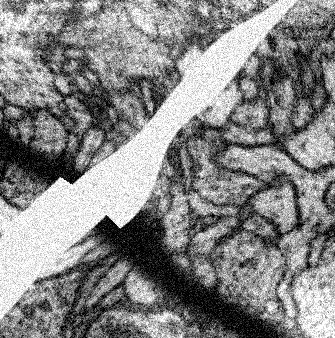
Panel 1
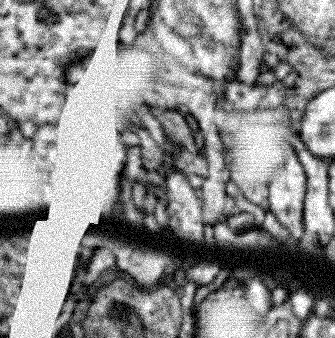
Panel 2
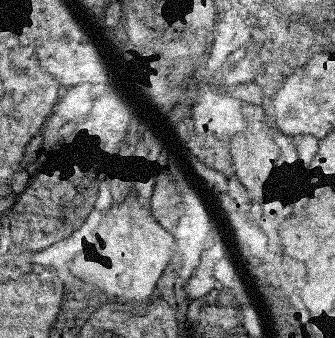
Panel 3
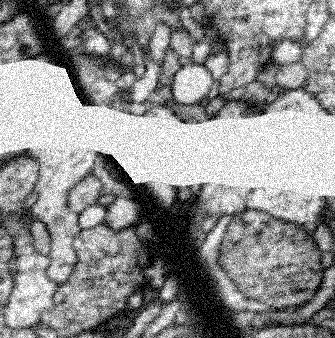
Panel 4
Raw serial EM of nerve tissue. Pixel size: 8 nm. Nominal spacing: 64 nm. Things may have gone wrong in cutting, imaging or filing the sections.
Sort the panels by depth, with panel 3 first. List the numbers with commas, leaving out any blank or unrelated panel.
3, 2, 1, 4

